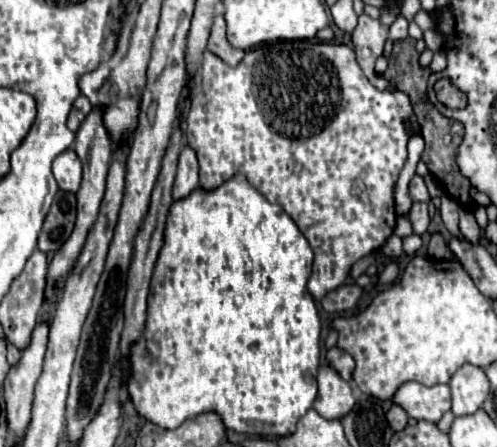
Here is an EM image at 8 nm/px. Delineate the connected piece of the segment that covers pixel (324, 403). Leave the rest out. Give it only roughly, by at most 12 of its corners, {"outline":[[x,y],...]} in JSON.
{"outline":[[328,363],[318,371],[314,409],[344,417],[354,405],[350,385]]}

